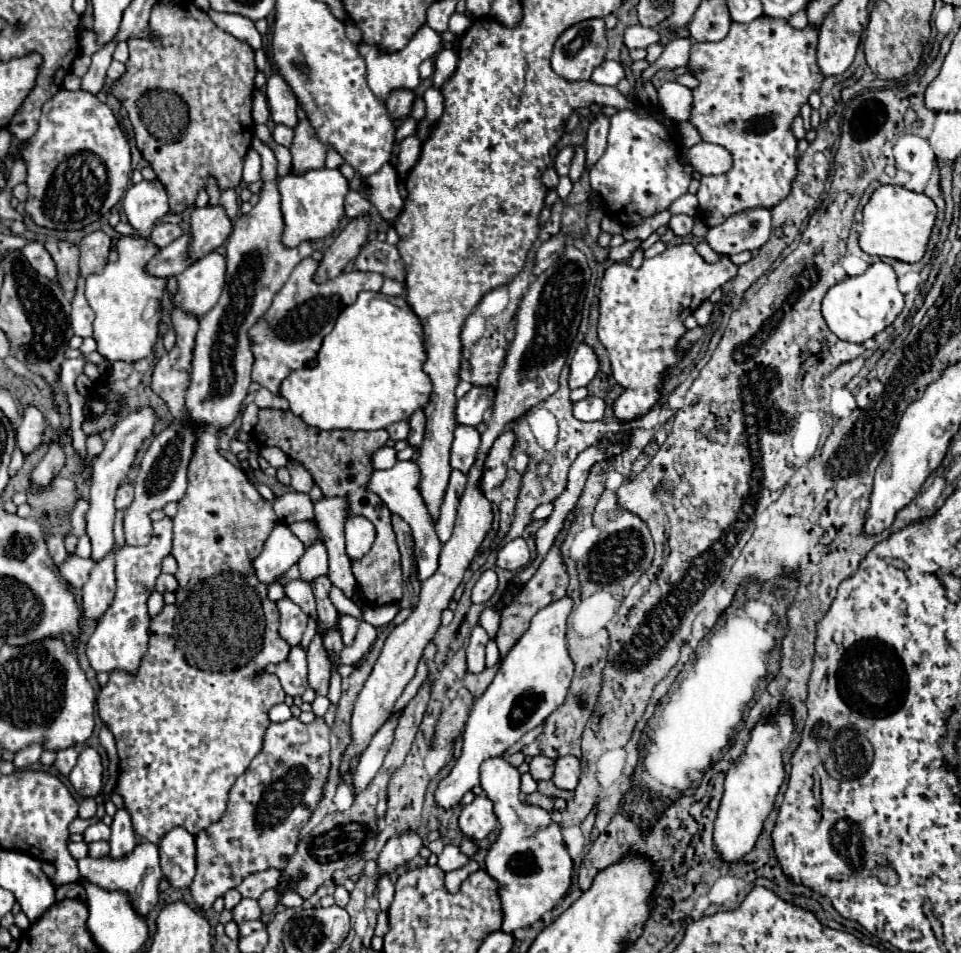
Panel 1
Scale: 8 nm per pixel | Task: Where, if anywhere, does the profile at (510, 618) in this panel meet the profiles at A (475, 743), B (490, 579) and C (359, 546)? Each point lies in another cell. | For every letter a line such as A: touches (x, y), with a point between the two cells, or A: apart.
A: touches (530, 623)
B: apart
C: apart

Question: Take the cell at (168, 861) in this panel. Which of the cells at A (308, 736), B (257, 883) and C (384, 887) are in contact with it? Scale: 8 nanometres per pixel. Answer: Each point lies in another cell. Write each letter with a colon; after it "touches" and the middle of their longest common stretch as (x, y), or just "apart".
A: touches (195, 860)
B: apart
C: apart

